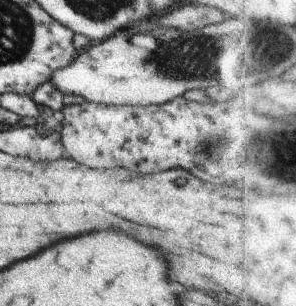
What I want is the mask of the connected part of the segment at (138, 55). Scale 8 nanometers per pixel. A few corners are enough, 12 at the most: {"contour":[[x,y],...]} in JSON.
{"contour":[[124,30],[48,82],[86,102],[162,105],[221,83],[176,77]]}

